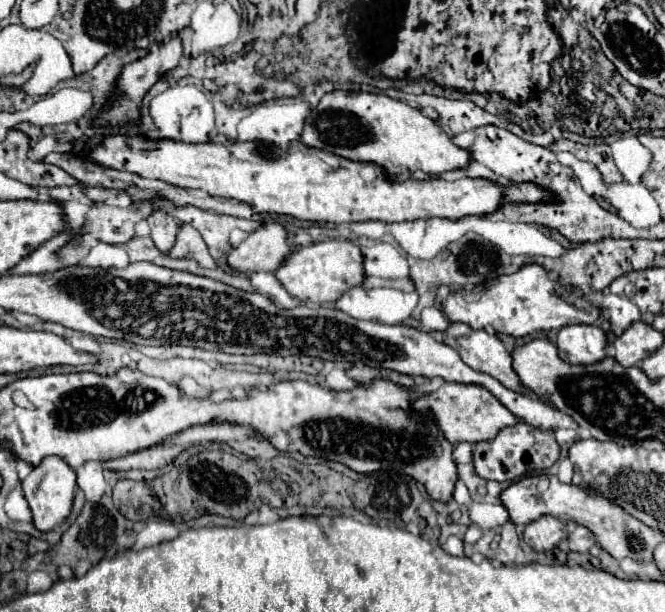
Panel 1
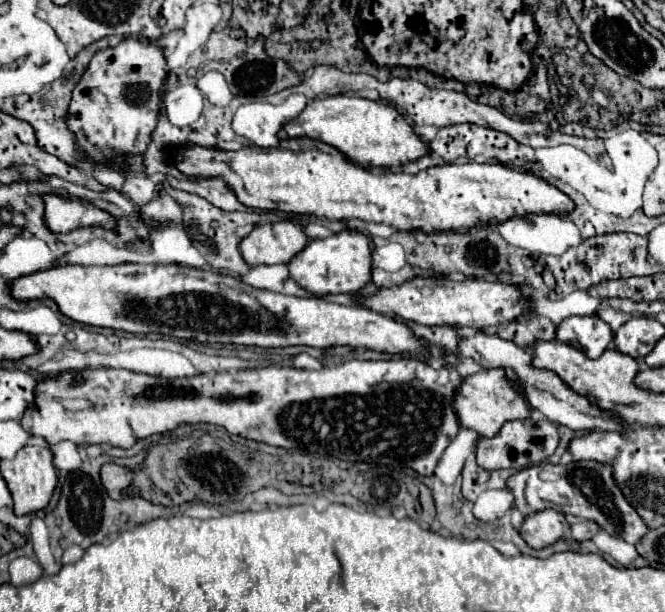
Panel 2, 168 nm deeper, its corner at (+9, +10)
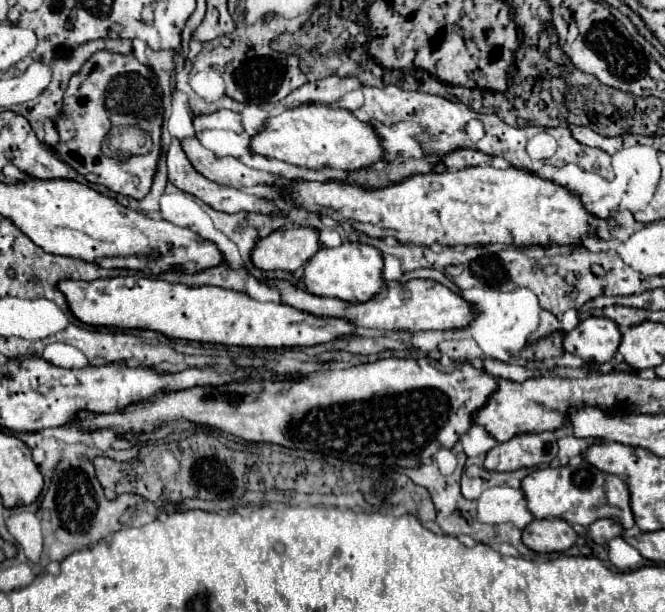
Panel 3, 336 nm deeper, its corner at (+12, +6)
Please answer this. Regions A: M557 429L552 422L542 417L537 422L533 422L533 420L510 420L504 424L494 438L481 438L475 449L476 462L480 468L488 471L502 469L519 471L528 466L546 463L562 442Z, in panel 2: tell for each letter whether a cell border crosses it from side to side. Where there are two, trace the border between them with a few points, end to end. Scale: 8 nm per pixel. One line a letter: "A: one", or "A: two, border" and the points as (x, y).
A: one

